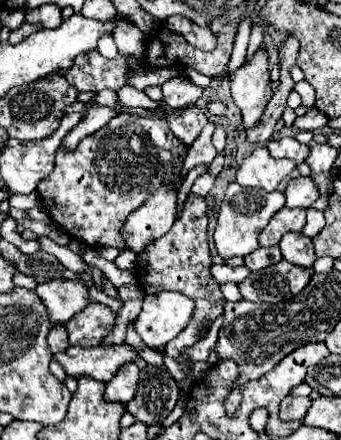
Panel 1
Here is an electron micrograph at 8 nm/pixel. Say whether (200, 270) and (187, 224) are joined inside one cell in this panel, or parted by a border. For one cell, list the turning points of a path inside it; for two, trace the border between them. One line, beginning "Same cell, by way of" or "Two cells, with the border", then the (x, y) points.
Same cell, by way of (186, 266), (186, 244)

